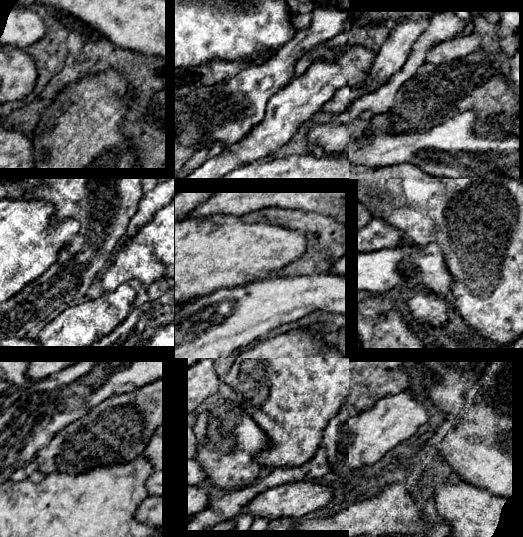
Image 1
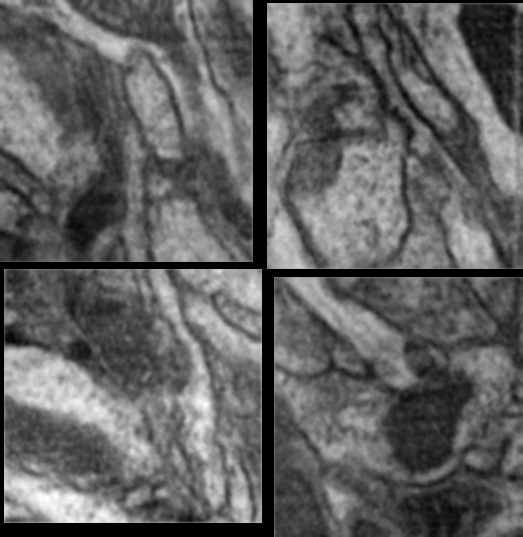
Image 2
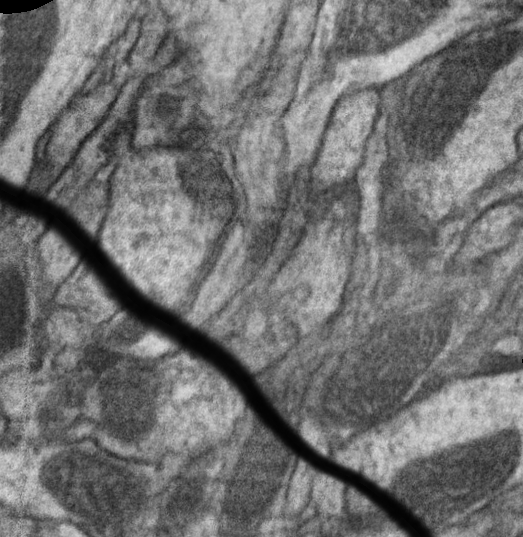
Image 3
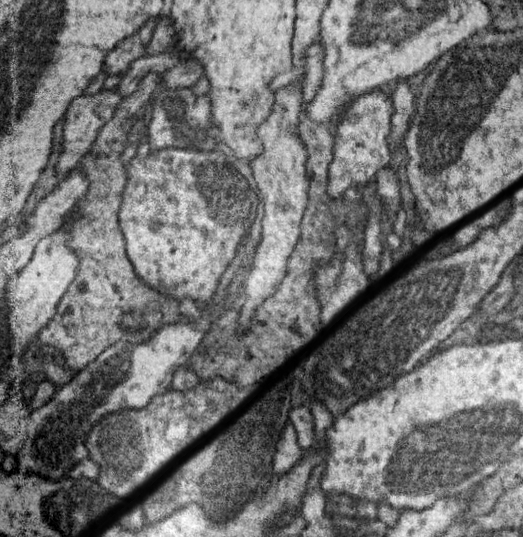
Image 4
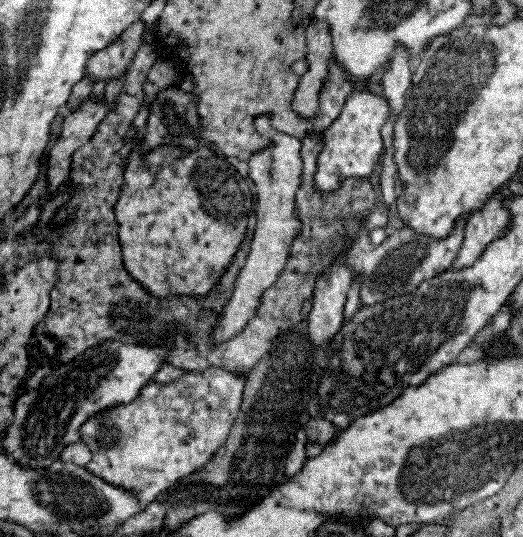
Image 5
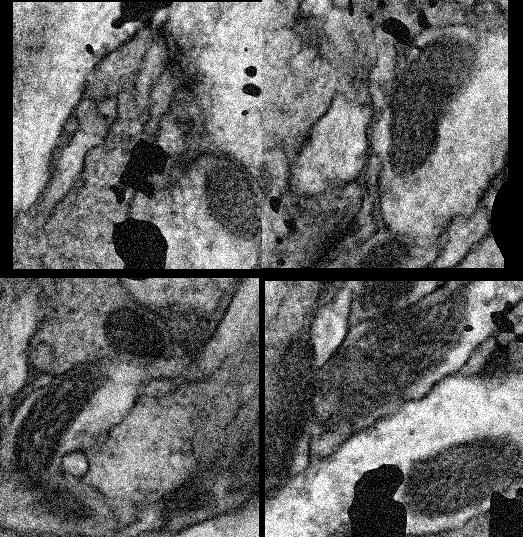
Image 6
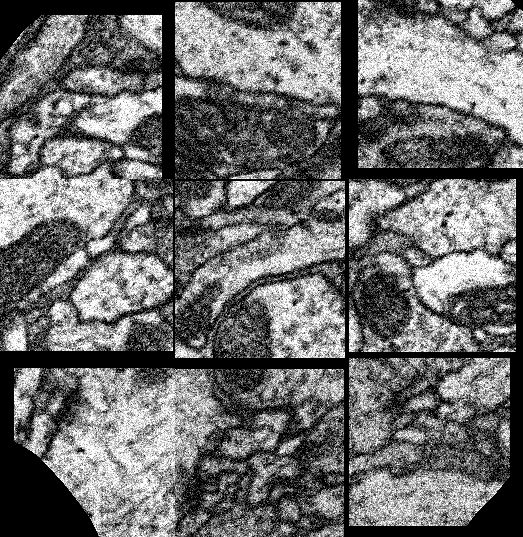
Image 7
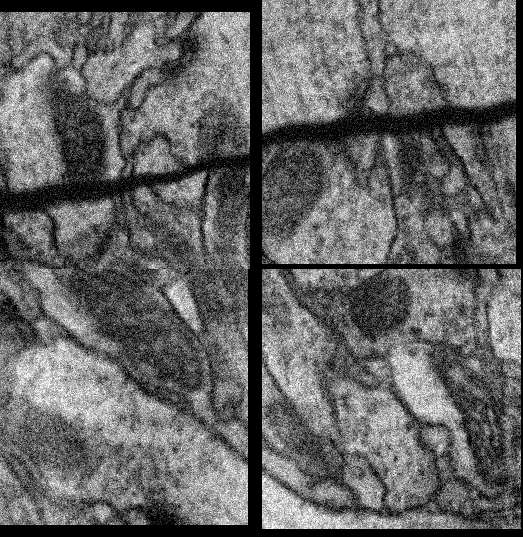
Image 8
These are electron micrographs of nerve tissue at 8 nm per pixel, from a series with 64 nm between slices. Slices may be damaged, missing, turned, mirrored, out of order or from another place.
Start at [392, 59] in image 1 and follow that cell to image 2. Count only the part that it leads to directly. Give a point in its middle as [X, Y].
[238, 493]

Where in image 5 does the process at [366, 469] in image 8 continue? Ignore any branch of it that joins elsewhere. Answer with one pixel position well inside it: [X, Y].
[150, 521]

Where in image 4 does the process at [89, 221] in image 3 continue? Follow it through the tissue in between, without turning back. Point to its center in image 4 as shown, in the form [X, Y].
[108, 303]

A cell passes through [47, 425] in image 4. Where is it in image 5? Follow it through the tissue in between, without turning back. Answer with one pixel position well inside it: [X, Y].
[46, 421]

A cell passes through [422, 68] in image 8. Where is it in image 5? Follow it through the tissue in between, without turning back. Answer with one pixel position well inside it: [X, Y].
[109, 63]

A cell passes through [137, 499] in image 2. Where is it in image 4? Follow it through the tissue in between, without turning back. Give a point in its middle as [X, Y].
[388, 516]

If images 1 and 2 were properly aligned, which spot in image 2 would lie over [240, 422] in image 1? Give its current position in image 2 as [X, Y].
[332, 120]

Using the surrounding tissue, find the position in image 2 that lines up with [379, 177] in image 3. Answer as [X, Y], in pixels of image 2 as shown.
[124, 157]

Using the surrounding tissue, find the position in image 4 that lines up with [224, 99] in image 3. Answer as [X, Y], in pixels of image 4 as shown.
[240, 94]

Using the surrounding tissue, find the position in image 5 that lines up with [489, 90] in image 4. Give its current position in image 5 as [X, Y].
[480, 78]

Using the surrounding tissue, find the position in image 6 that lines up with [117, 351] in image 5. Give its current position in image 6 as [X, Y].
[114, 360]

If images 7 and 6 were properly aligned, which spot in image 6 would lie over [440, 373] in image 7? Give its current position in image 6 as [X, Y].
[39, 325]

